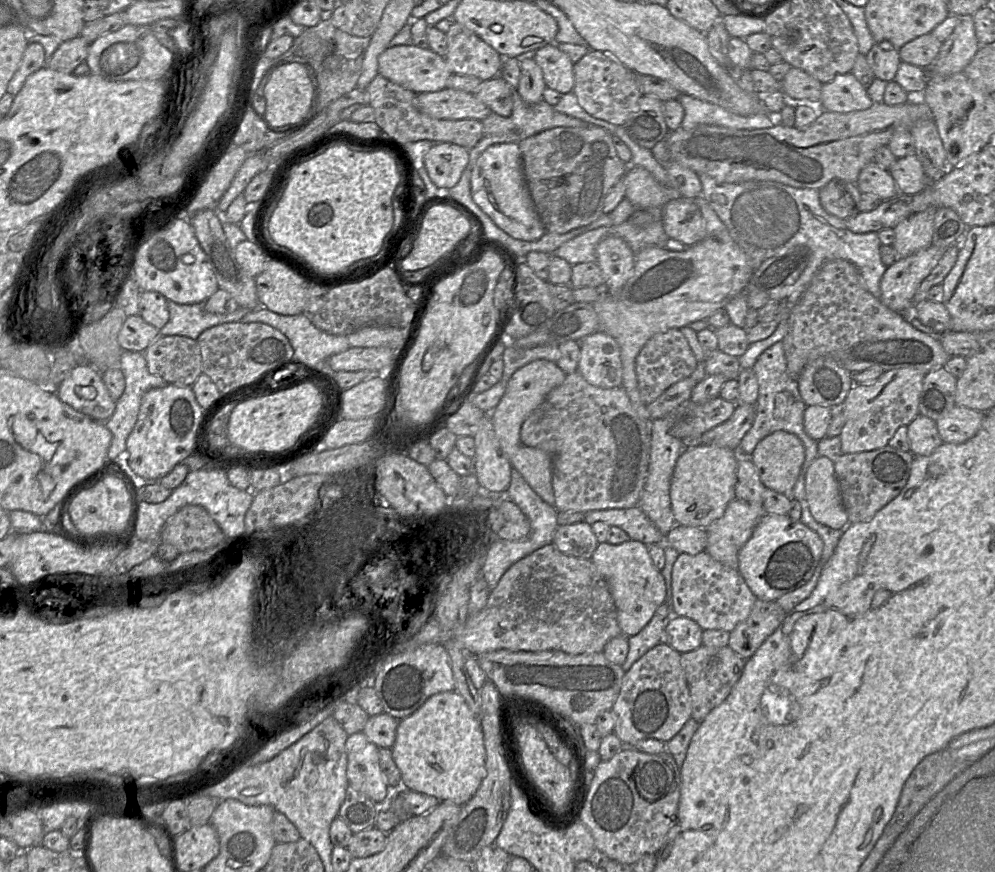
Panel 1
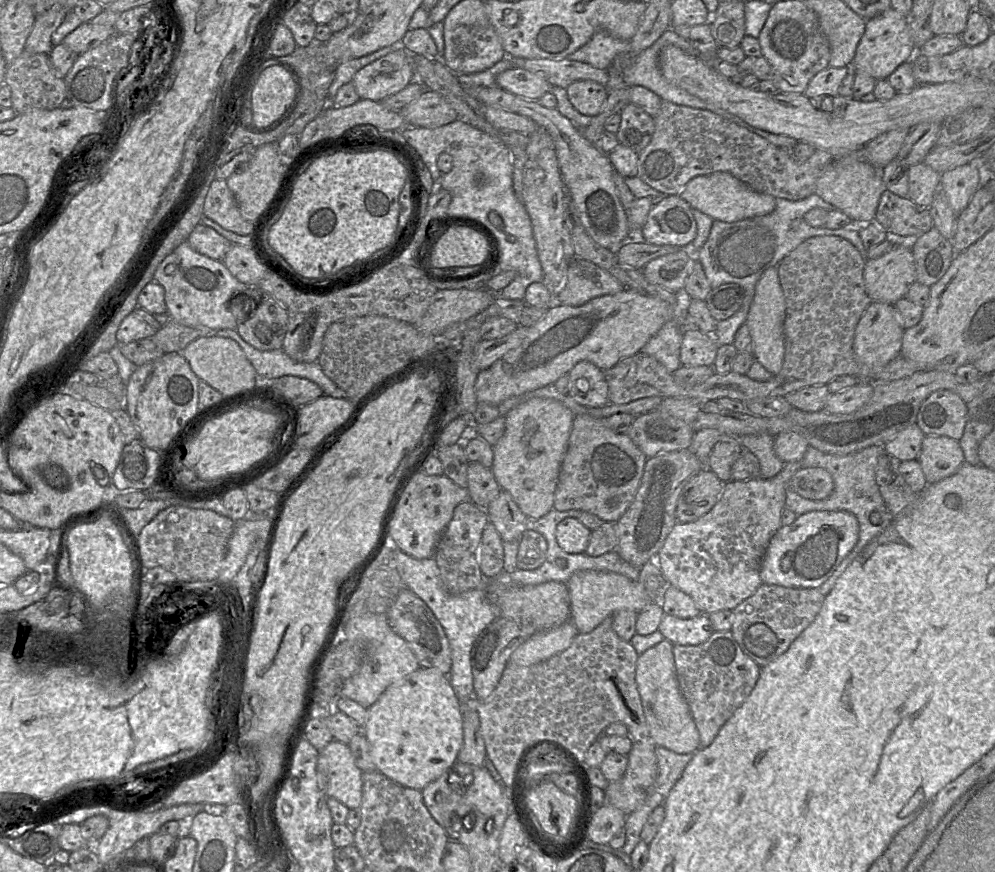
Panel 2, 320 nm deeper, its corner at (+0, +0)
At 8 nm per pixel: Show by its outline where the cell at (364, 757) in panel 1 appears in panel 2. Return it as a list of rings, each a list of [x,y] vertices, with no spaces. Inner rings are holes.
[[[333,740],[319,751],[317,772],[328,778],[325,791],[350,810],[359,809],[362,802],[362,771],[357,767],[348,744]]]

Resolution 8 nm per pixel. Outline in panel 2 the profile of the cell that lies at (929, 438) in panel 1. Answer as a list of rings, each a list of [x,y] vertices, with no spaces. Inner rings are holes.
[[[925,435],[917,459],[928,484],[954,474],[964,464],[959,441],[947,436]]]

